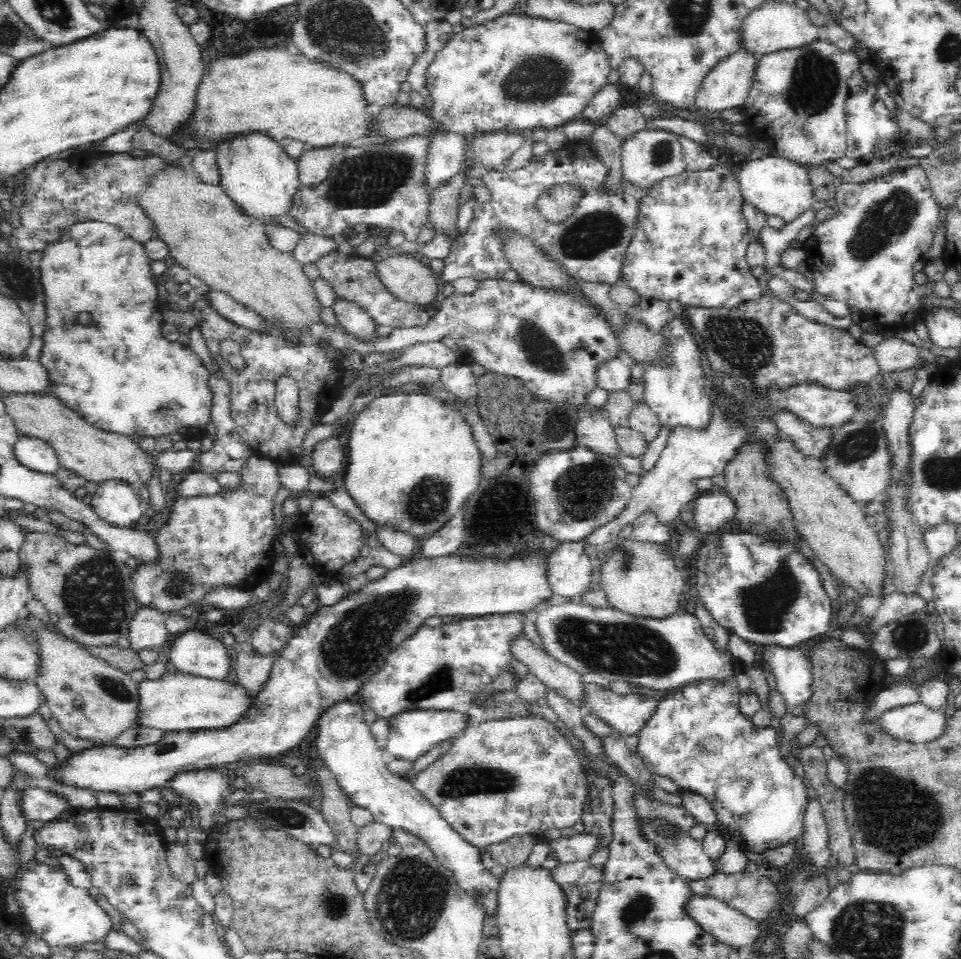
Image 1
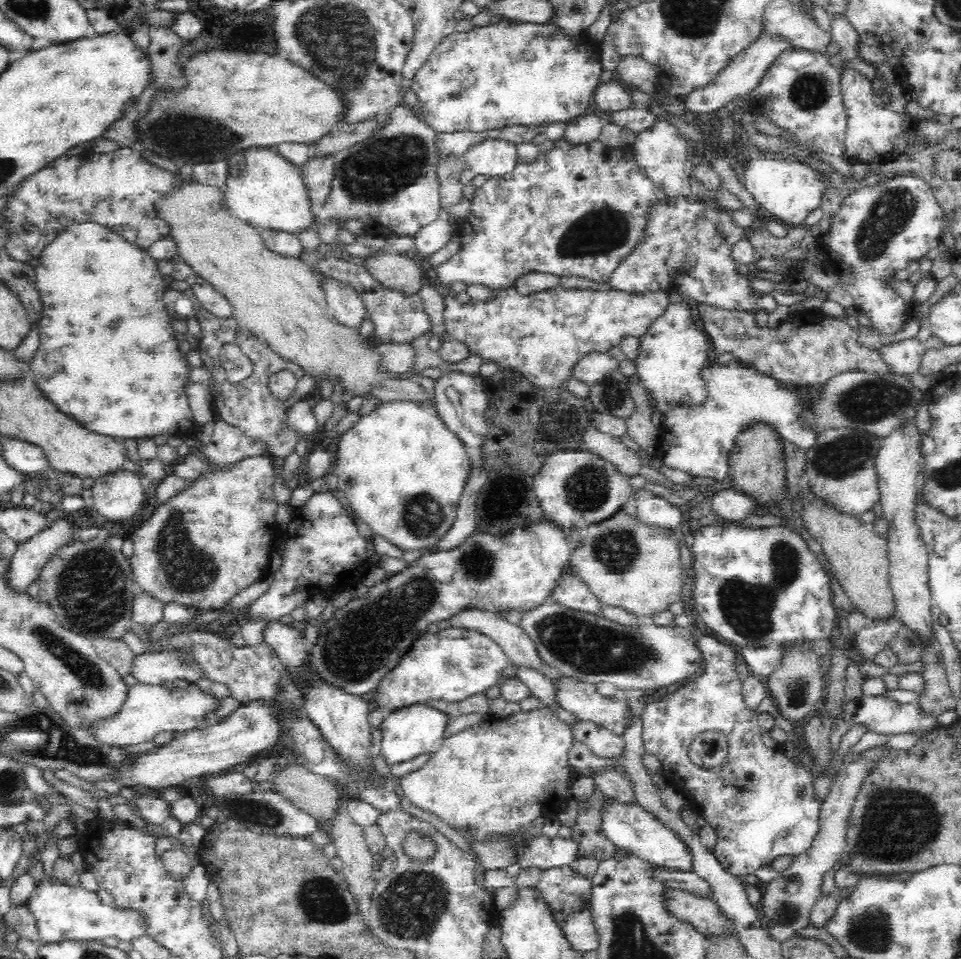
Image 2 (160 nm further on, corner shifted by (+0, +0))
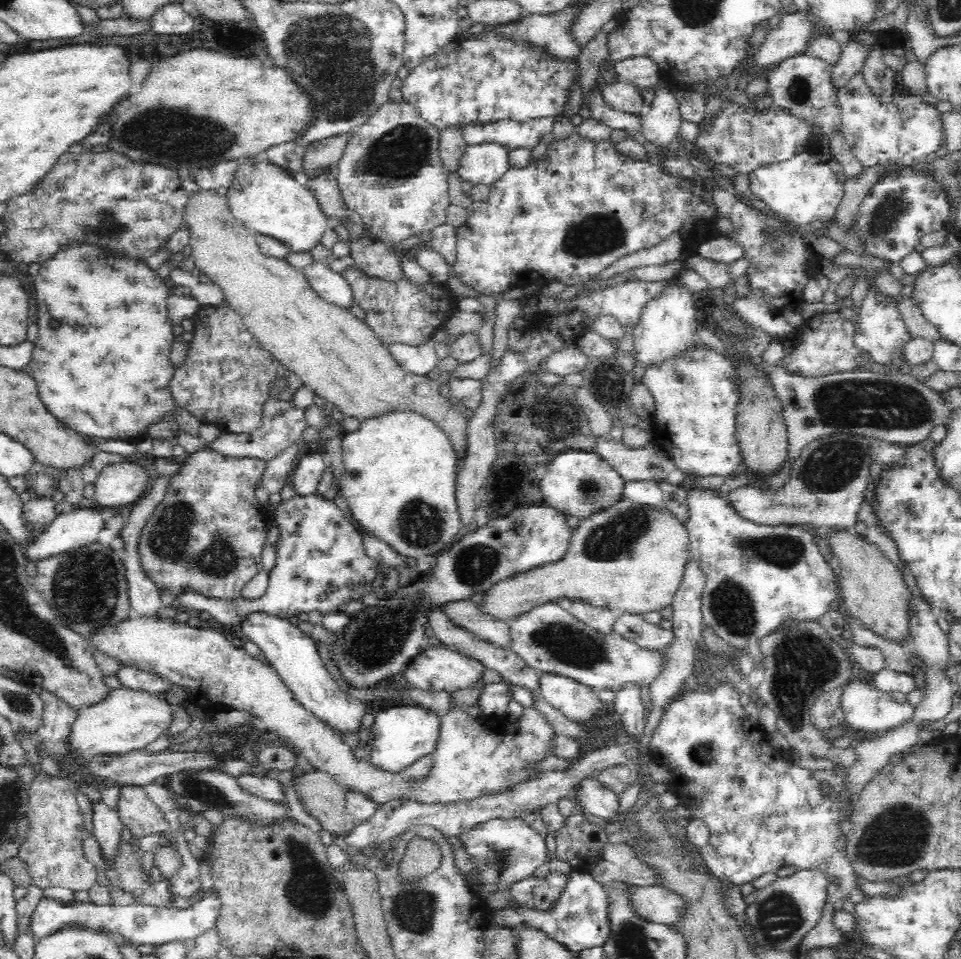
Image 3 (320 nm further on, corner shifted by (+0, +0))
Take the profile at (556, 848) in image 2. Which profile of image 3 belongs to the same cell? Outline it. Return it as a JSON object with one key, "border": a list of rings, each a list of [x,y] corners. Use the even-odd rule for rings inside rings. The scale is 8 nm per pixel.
{"border":[[[512,818],[512,820],[494,819],[479,826],[474,826],[470,832],[460,834],[460,839],[464,842],[465,852],[472,858],[474,862],[474,869],[478,869],[481,873],[481,880],[479,884],[484,886],[486,884],[497,887],[512,886],[515,882],[520,882],[529,877],[533,877],[534,870],[542,864],[548,862],[548,846],[544,843],[544,838],[532,829],[522,818]]]}

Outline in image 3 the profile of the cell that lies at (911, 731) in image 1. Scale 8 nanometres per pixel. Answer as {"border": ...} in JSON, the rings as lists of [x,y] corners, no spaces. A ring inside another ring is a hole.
{"border":[[[854,680],[844,688],[842,694],[844,729],[848,731],[871,732],[874,736],[892,731],[912,716],[913,706],[907,701],[895,702],[890,695],[884,694],[864,680]]]}

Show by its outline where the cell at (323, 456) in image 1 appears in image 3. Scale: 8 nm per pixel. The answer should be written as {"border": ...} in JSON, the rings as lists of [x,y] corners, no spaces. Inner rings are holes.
{"border":[[[306,453],[300,459],[293,474],[292,486],[295,494],[309,495],[316,492],[321,476],[329,465],[324,457],[321,453]]]}

